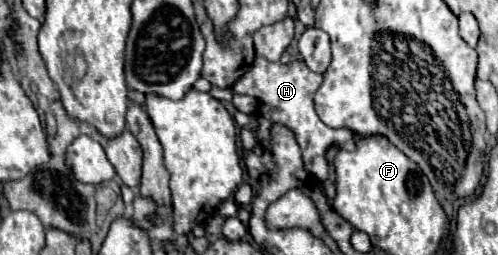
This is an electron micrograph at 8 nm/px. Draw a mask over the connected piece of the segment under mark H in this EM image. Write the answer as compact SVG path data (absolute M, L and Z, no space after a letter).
M256 57L250 71L246 71L232 87L234 93L252 95L258 99L258 113L270 121L280 121L290 127L296 135L296 141L302 149L304 167L308 173L316 175L320 181L328 179L328 161L326 151L330 145L338 145L344 149L354 149L352 131L350 129L330 129L320 121L314 111L314 93L322 83L322 75L310 71L304 61L292 61L288 65L266 61L264 57Z

